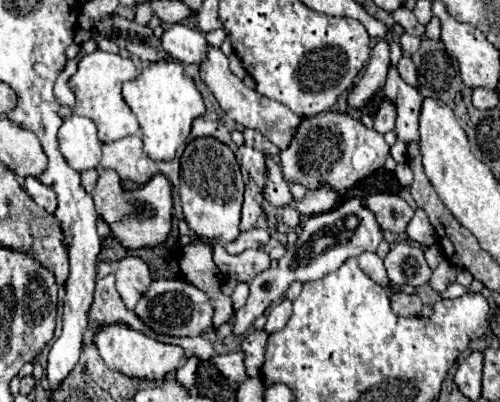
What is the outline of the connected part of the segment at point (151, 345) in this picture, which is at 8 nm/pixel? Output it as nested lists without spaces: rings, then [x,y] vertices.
[[[110,324],[104,326],[96,336],[94,336],[94,344],[102,356],[102,360],[114,370],[114,372],[122,372],[124,376],[130,378],[138,378],[138,380],[160,380],[162,376],[166,376],[168,372],[176,370],[182,362],[184,362],[184,350],[180,346],[172,346],[172,344],[162,344],[158,340],[152,340],[132,328],[128,328],[126,324]]]

